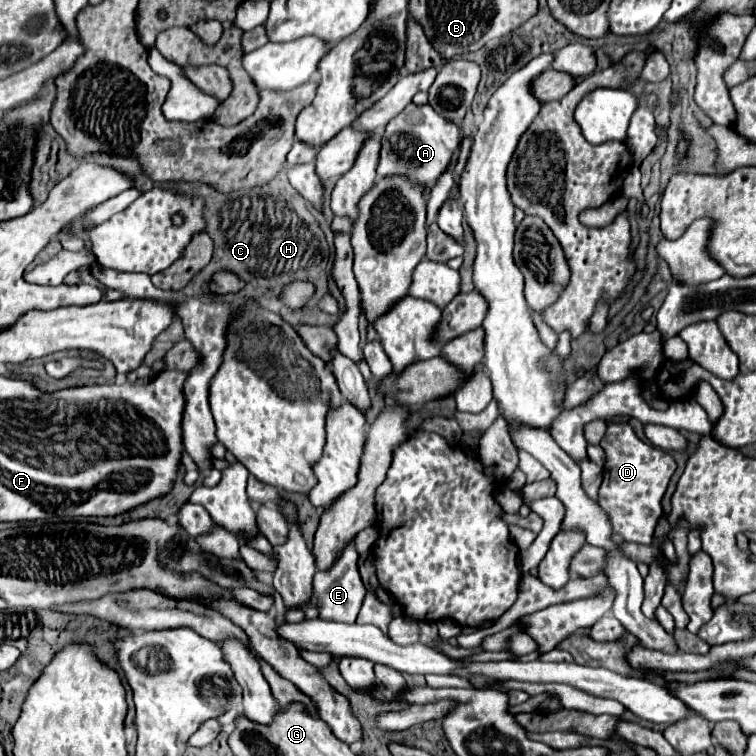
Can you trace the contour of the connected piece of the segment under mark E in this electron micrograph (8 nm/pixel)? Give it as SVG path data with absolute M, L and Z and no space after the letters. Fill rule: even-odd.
M347 546L343 550L341 558L329 570L325 570L325 572L317 570L317 574L313 578L313 604L317 604L321 618L337 620L337 622L345 622L345 624L355 622L363 596L365 596L365 586L359 576L359 570L357 570L357 558L359 556L357 556L355 548Z

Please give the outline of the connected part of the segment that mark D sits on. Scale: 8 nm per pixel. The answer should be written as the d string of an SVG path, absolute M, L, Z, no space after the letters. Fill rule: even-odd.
M609 424L601 446L607 454L607 460L603 470L603 484L599 488L599 504L605 508L605 512L609 512L613 534L619 534L625 542L651 545L663 513L661 501L667 482L677 468L675 460L661 448L641 442L629 424Z

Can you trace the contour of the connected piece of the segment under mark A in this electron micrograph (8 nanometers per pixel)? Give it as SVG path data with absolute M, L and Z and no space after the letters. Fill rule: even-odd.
M411 102L387 124L381 144L383 148L377 174L379 176L407 174L415 182L423 182L425 192L429 194L437 176L447 168L447 164L451 162L453 154L459 148L459 128L453 122L439 116L429 104L417 106Z

